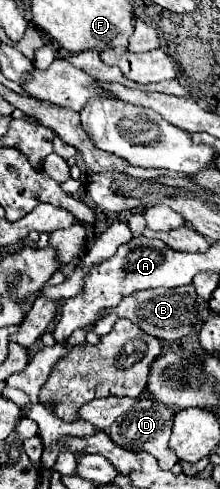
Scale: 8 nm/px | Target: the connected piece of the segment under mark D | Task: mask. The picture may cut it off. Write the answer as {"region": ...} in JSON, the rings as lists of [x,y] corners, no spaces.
{"region":[[[143,397],[133,405],[133,409],[129,413],[125,413],[121,419],[117,419],[111,425],[109,435],[111,435],[113,443],[119,445],[119,447],[125,447],[129,451],[147,451],[147,453],[151,453],[153,457],[157,457],[161,469],[169,471],[179,461],[173,455],[173,451],[167,451],[167,439],[169,439],[167,429],[171,429],[171,425],[173,425],[173,415],[175,415],[175,411],[169,409],[167,405],[163,405],[159,401],[153,401],[149,397]]]}

